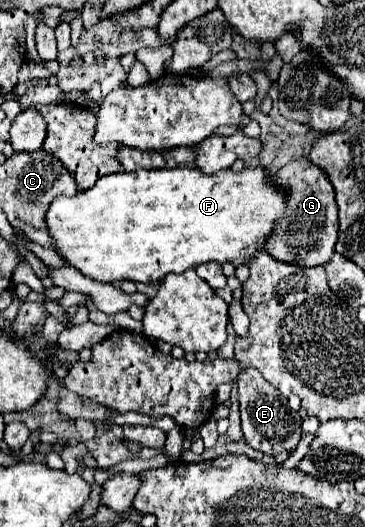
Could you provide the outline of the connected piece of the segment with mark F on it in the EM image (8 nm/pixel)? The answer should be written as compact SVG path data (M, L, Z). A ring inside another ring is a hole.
M175 167L175 169L135 169L131 173L125 173L125 171L111 173L103 179L99 179L95 183L95 187L91 187L87 191L79 191L73 197L59 195L49 205L47 215L45 215L45 223L49 229L49 237L53 239L55 251L67 261L69 267L77 269L85 277L91 277L91 279L101 281L101 283L115 283L115 281L129 279L135 283L151 285L155 281L161 281L169 273L183 273L185 269L195 269L197 265L203 265L209 261L219 261L219 263L233 261L235 265L249 263L251 257L255 257L255 253L259 249L263 249L263 241L267 241L267 233L271 233L271 229L275 229L275 217L279 217L279 213L283 213L283 193L275 193L275 189L271 189L271 179L267 177L267 171L263 167L249 167L249 169L243 169L239 173L225 169L225 171L217 171L213 175L205 175L199 169Z

